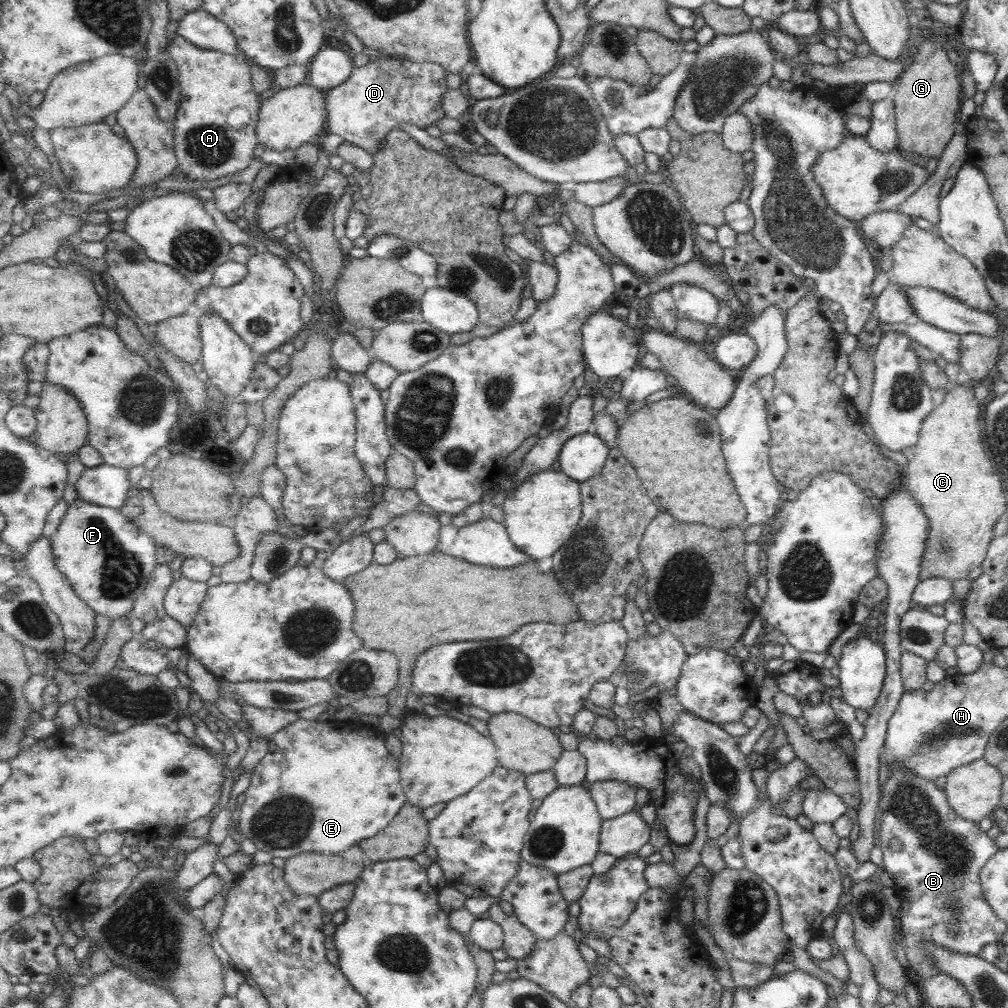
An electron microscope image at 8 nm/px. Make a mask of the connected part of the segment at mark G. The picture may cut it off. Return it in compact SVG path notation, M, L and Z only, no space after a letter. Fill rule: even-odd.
M933 38L920 40L916 53L906 69L899 74L896 80L897 88L892 98L895 132L897 134L897 148L913 154L918 154L924 160L941 156L941 151L953 136L953 122L957 120L959 111L959 90L961 84L959 80L958 68L947 58L942 43L938 43Z

